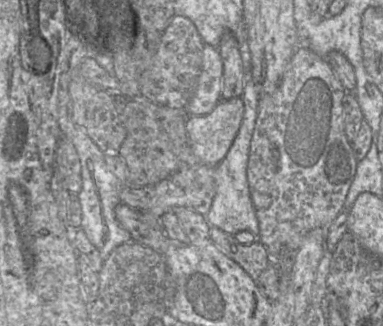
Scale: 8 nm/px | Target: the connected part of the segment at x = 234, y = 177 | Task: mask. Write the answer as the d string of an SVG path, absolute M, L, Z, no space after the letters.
M247 67L246 81L241 95L241 99L244 103L243 120L227 155L215 167L216 194L211 208L205 216L211 227L216 227L232 236L235 236L242 231L250 232L256 237L259 235L259 223L247 181L247 164L250 143L257 118L259 96L260 95L255 88L255 84L250 77L250 72Z

